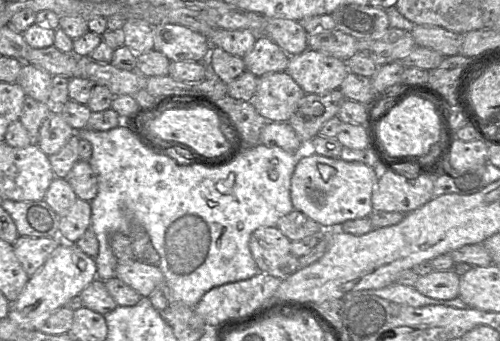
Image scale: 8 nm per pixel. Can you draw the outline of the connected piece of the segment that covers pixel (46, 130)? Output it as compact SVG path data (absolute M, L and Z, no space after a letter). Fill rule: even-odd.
M51 114L41 124L37 146L48 157L56 154L76 134L61 117L60 114Z

